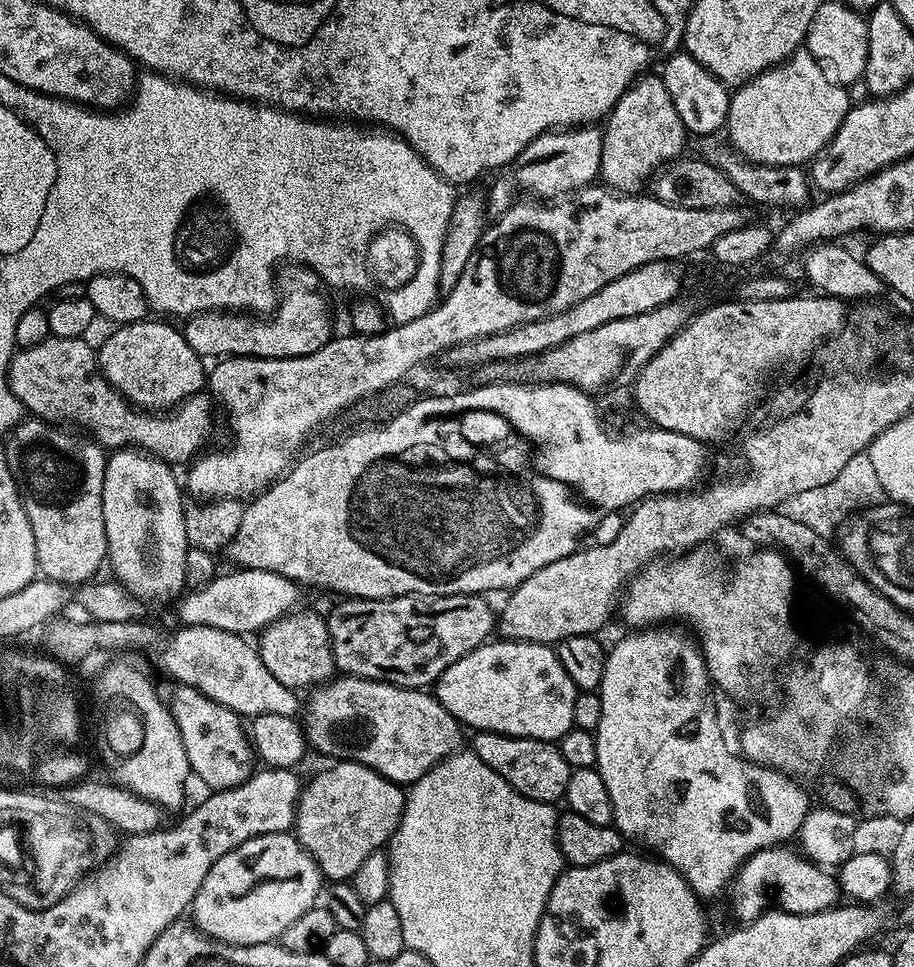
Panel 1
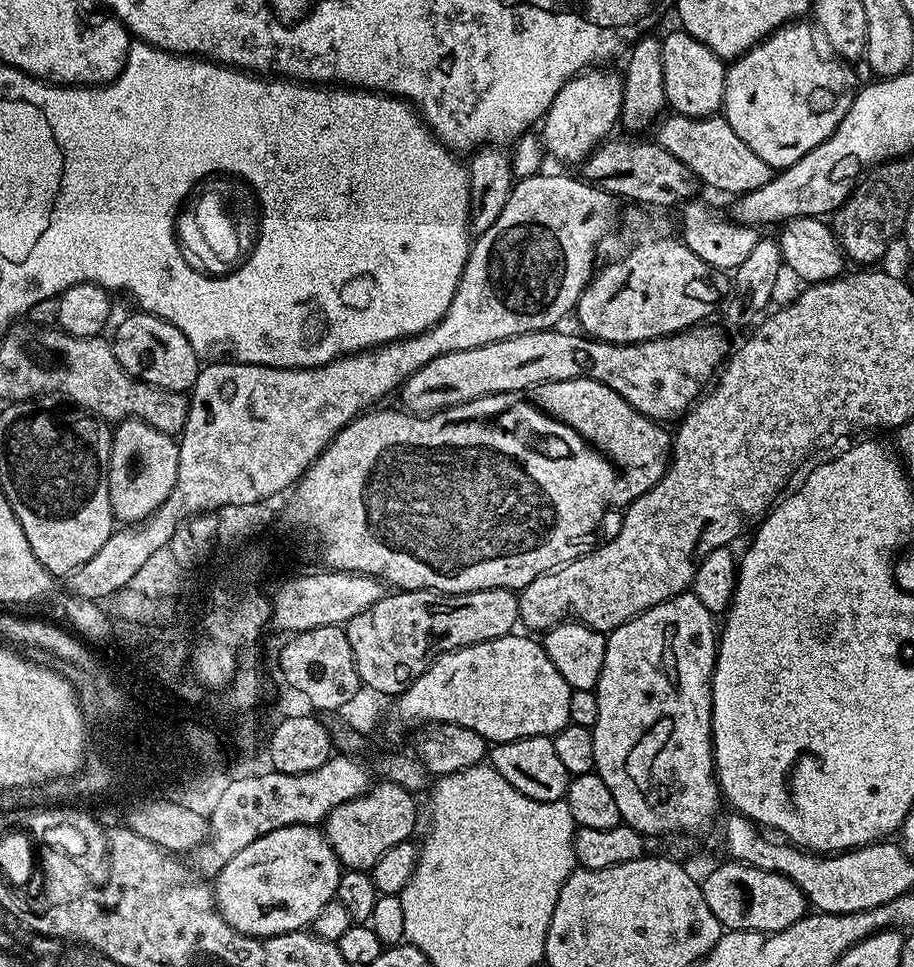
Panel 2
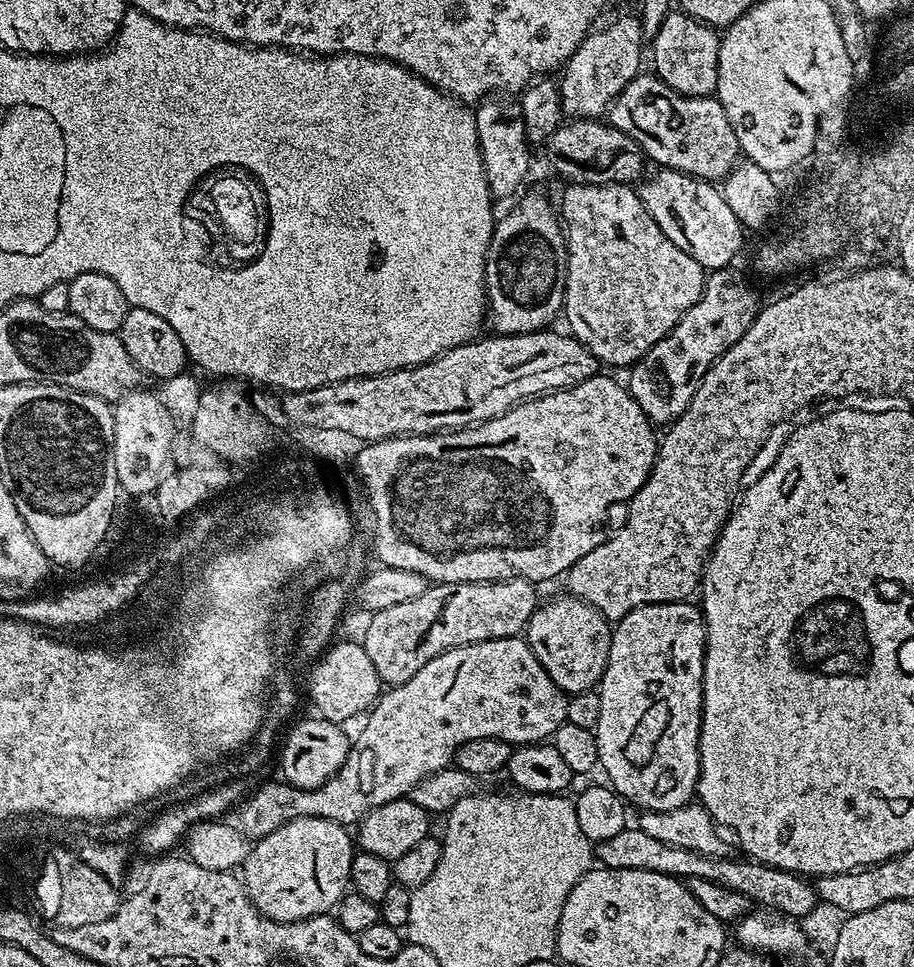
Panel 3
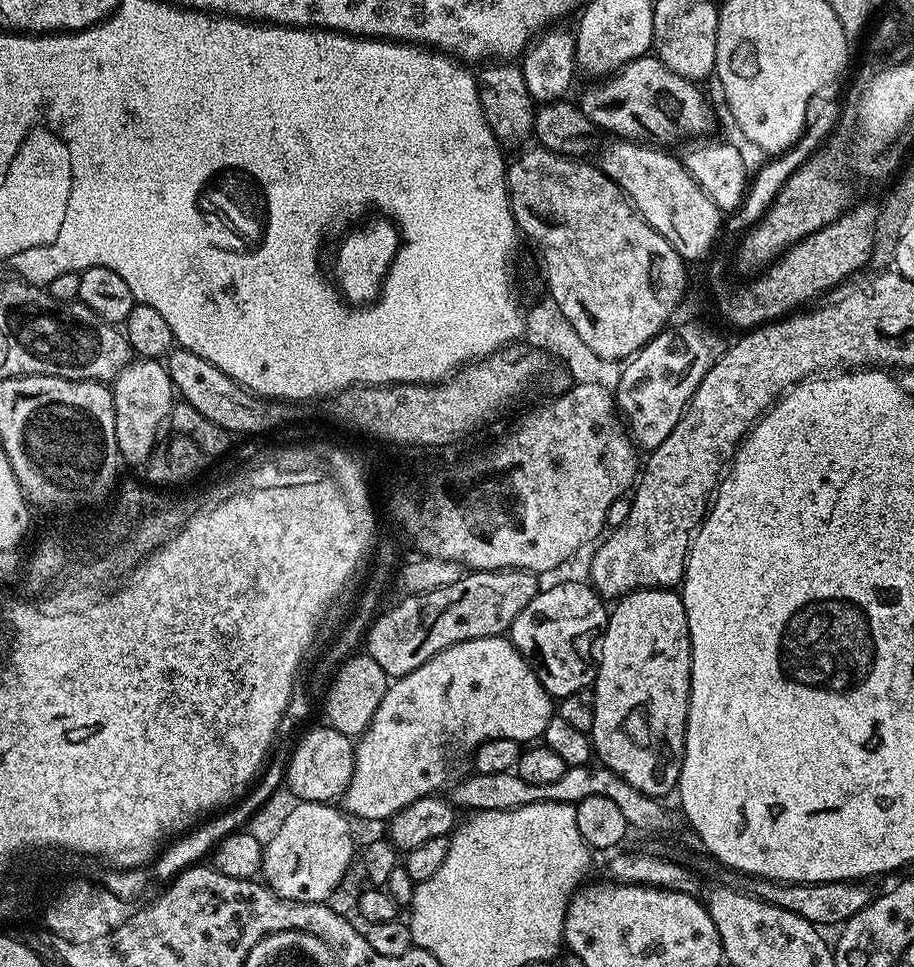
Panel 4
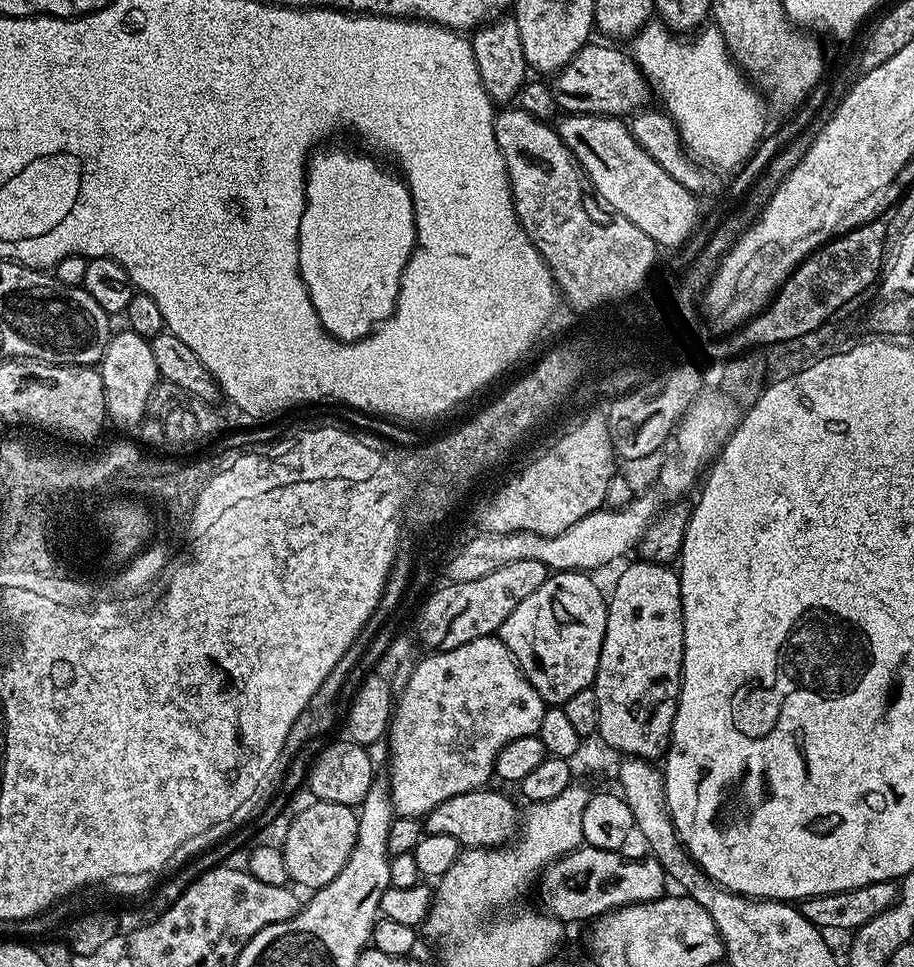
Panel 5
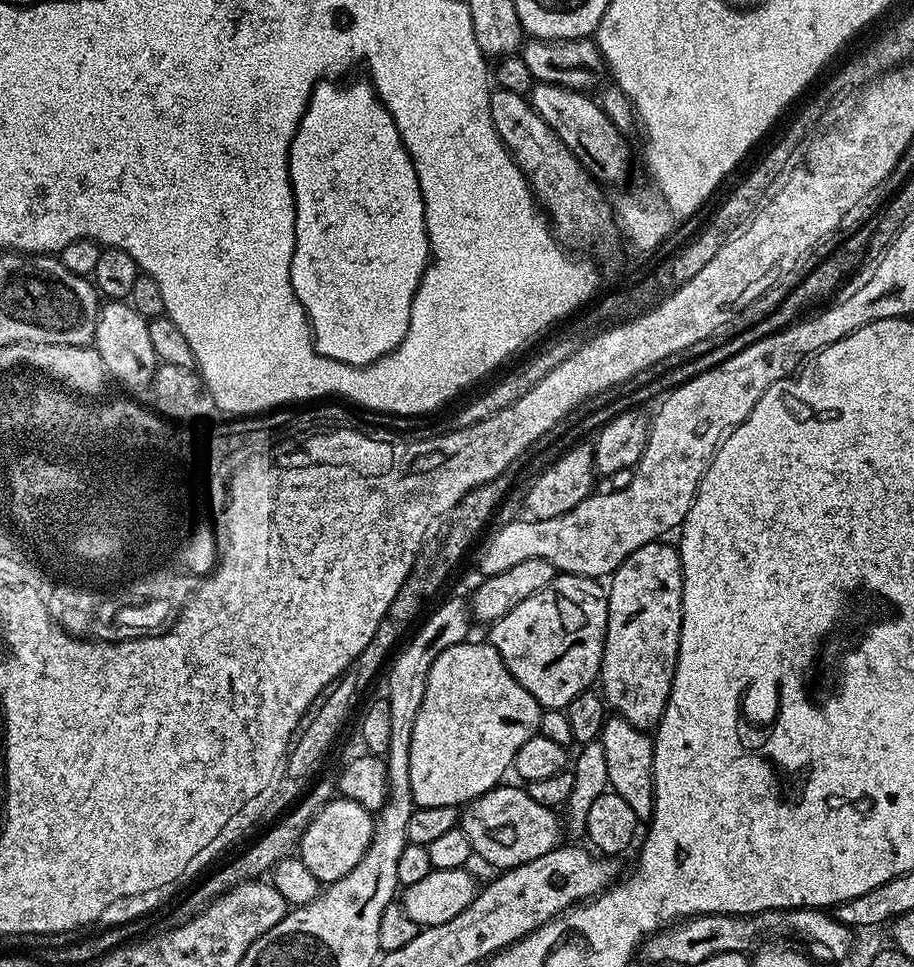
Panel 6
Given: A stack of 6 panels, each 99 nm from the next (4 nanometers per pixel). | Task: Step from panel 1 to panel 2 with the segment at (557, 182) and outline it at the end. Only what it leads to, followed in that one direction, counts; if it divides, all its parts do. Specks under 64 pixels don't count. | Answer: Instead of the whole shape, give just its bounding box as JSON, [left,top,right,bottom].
[538,66,624,164]

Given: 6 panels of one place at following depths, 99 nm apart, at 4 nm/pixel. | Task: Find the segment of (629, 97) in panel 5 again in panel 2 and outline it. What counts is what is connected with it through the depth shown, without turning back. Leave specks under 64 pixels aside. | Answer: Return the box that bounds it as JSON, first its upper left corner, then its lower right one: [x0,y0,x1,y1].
[655,114,774,197]

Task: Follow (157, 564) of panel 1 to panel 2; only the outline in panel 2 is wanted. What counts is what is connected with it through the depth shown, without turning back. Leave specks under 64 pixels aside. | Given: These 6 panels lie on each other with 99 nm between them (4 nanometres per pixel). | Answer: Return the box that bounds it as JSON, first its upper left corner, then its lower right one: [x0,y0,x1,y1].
[108,420,179,526]

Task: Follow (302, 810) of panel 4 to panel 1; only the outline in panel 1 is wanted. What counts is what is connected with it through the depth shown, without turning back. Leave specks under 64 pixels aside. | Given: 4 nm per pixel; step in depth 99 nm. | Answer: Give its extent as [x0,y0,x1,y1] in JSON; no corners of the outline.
[190,831,322,944]

